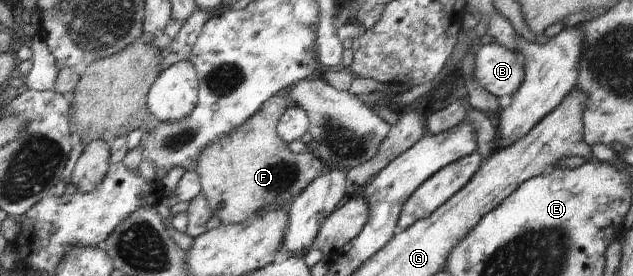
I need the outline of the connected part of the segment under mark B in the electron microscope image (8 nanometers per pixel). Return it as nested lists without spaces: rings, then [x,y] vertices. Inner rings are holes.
[[[492,43],[476,47],[475,78],[496,97],[513,96],[525,82],[526,58],[522,52]]]

